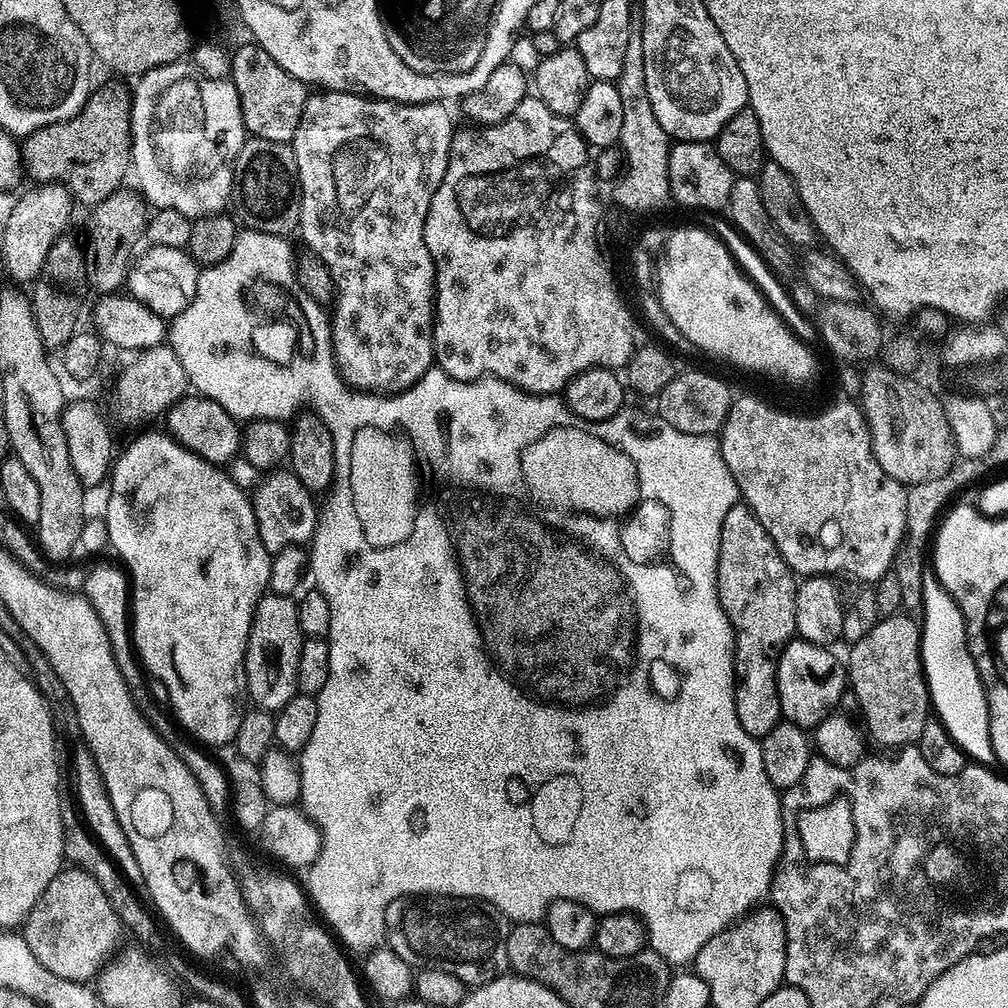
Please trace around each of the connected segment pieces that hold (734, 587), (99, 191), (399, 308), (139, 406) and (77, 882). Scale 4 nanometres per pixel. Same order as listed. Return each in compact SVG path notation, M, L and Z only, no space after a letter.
M738 502L728 511L726 518L722 518L722 534L720 535L720 549L718 550L718 566L716 567L716 589L718 590L718 598L722 610L726 614L726 618L732 624L732 631L736 634L736 717L738 722L742 722L742 730L746 730L746 734L757 738L763 738L774 730L776 724L780 723L782 717L780 715L780 699L778 698L778 690L776 689L776 667L780 661L780 656L784 652L784 647L791 642L797 635L796 631L796 615L794 614L794 606L796 605L796 590L798 587L797 577L791 568L782 558L782 554L778 550L778 546L774 546L774 542L770 538L770 534L766 534L766 526L762 526L762 522L758 522L758 518L748 508L747 504Z
M112 82L112 84L104 84L95 89L89 95L87 102L82 106L82 110L78 114L74 114L69 120L59 120L53 124L48 124L50 132L56 132L56 174L52 174L52 182L59 184L67 184L69 192L77 201L80 200L87 206L95 206L101 204L106 198L110 198L110 194L120 191L125 183L124 175L129 175L132 166L132 98L126 98L126 93L130 90L122 90L122 82Z
M316 90L309 95L308 100L304 103L302 110L302 118L298 122L298 131L291 140L292 152L296 156L296 165L298 166L298 174L300 175L300 227L298 236L305 240L307 251L313 252L322 263L330 270L332 275L332 286L335 292L334 307L330 312L330 327L332 330L332 358L336 365L336 371L339 372L341 379L345 384L353 390L367 392L369 394L395 394L397 392L405 392L414 382L418 382L422 378L422 374L426 374L426 370L433 367L434 357L432 354L432 325L434 323L434 301L436 298L436 267L430 258L430 250L426 250L426 238L424 237L424 223L426 222L426 214L430 210L430 202L434 198L434 194L438 190L438 186L442 182L442 178L446 174L446 166L448 165L448 155L450 154L450 146L452 145L452 134L454 125L452 125L452 116L448 113L449 105L441 102L438 104L399 104L393 100L378 100L367 94L355 92L334 92L331 90Z
M162 343L156 348L137 351L136 356L120 372L116 380L116 389L112 392L112 412L124 424L136 428L139 424L148 424L155 416L163 417L173 404L182 399L189 391L190 385L182 370L182 362Z
M75 866L65 867L54 877L38 902L28 911L22 925L22 935L26 946L30 946L30 954L34 954L34 958L38 958L38 962L42 962L42 966L50 970L50 974L77 982L91 981L91 976L93 975L93 979L103 969L110 953L117 947L115 944L120 932L122 933L120 919L114 914L102 886L98 886L98 882L94 882L90 874Z

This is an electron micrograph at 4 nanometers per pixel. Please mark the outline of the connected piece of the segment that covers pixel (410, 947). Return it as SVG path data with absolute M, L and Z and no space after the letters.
M403 896L390 902L384 915L386 944L394 954L416 970L446 970L446 974L454 974L454 978L458 978L465 986L488 984L509 971L506 954L509 927L509 921L494 906L458 896Z

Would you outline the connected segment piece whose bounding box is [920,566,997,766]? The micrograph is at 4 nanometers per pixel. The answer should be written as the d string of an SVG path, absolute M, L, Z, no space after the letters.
M926 566L922 570L921 602L923 614L928 615L928 624L920 624L920 657L924 663L924 677L928 679L931 707L969 761L980 766L995 765L996 751L988 725L988 699L968 649L962 610L936 577L935 567Z

